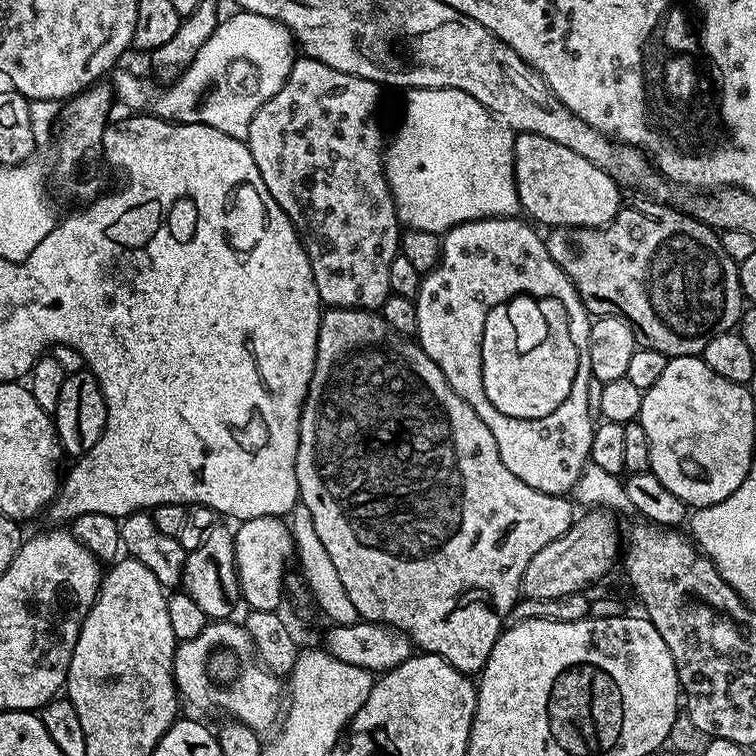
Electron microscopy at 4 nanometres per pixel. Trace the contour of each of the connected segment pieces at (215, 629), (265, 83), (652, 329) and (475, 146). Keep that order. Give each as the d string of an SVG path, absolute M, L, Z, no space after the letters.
M210 622L198 634L198 638L179 641L176 645L176 657L172 667L172 677L176 679L176 690L181 701L193 704L200 712L221 712L237 724L244 724L257 734L271 733L282 720L282 700L286 688L281 677L275 676L260 663L256 648L247 627L243 623Z
M236 10L233 13L233 16L225 15L216 25L214 34L210 34L210 38L202 42L194 62L190 62L190 66L185 68L175 80L163 86L159 83L151 84L150 81L143 80L142 77L135 76L132 72L113 71L110 76L110 87L115 99L119 103L121 100L129 108L127 111L132 114L157 116L177 124L214 126L222 130L222 134L230 134L234 138L247 141L250 134L250 122L254 114L258 114L262 105L270 98L274 98L278 90L282 90L292 65L298 59L298 48L285 24L253 12Z
M621 207L620 212L609 224L602 228L553 228L547 233L546 243L550 258L570 278L574 290L579 294L580 300L584 304L585 310L593 317L613 316L614 318L624 318L631 324L636 343L639 347L658 350L663 356L669 358L673 356L700 356L704 347L710 342L710 338L718 338L718 334L733 331L739 325L740 318L744 314L746 301L744 291L740 285L740 269L732 261L730 254L722 250L722 242L717 229L711 228L708 224L703 224L696 219L695 215L684 212L675 212L672 208L660 208L656 216L651 216L648 212L643 212L640 208Z
M413 88L405 96L404 121L397 126L396 137L387 141L384 153L384 173L401 225L443 234L449 228L488 216L519 217L522 209L514 178L516 136L512 129L462 90Z

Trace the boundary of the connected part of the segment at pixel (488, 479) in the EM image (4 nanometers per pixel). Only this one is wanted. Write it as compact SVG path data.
M328 308L321 315L318 346L316 347L316 357L314 358L314 374L310 378L308 393L300 411L296 477L298 478L298 490L300 491L299 503L304 504L306 510L310 510L310 518L314 522L314 530L318 530L318 539L321 540L322 546L326 546L326 554L330 554L330 562L334 562L334 570L338 570L338 578L342 581L346 594L350 594L350 602L354 602L354 610L357 617L364 622L383 622L395 628L398 632L404 632L421 653L429 656L440 656L446 662L450 662L450 666L454 666L458 671L465 674L479 674L484 669L485 662L490 658L490 650L494 650L494 642L500 637L501 632L506 627L510 610L517 600L521 599L520 583L526 574L526 566L530 566L530 558L534 558L534 554L538 554L538 550L542 550L542 546L550 546L550 542L554 542L554 538L562 538L562 534L566 534L566 530L570 530L574 523L574 515L572 516L573 501L567 495L551 496L545 492L539 492L534 490L534 486L526 486L526 482L522 482L522 478L514 478L514 474L510 474L509 468L506 467L506 462L502 462L502 454L498 454L498 442L494 442L494 434L490 434L490 429L486 426L486 422L482 422L482 418L478 418L478 414L474 414L472 407L453 390L450 382L446 382L440 367L420 349L419 343L413 342L403 332L395 332L384 320L383 315L376 310Z

